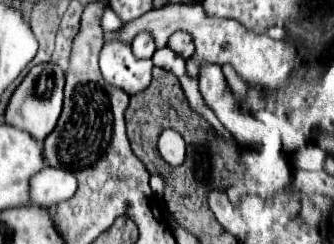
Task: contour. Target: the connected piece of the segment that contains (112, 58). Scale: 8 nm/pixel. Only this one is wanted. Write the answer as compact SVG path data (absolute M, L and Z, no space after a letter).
M104 43L100 53L100 71L110 85L126 91L128 95L138 95L150 85L152 61L134 59L130 45Z

